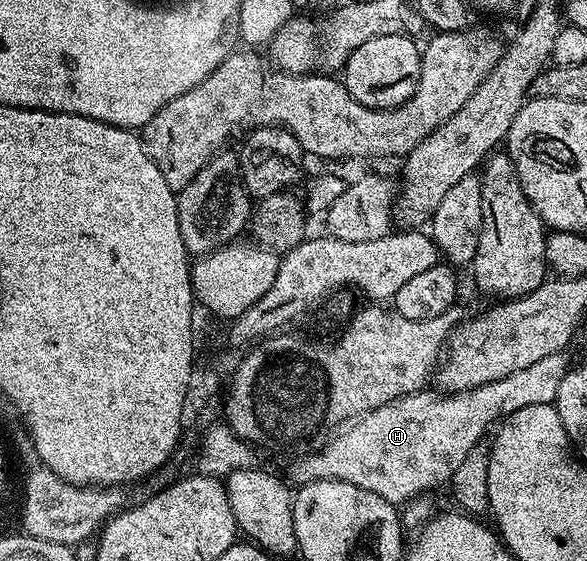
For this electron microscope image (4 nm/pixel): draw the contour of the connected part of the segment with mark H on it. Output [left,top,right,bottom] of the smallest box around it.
[289,352,571,506]

